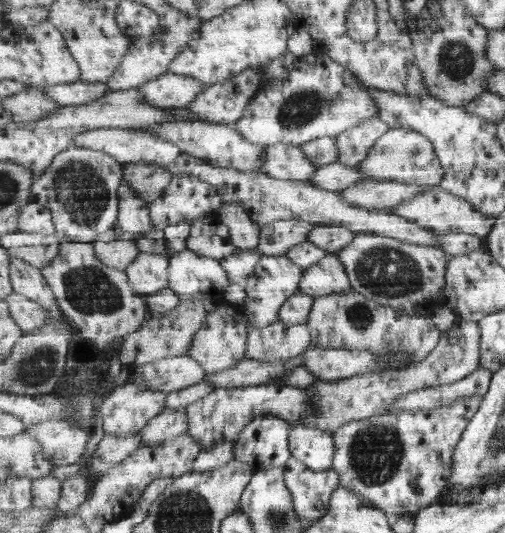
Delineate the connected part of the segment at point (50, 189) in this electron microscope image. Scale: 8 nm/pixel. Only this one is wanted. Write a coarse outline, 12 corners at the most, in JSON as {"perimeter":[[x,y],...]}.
{"perimeter":[[72,144],[33,180],[57,234],[113,230],[123,165]]}

